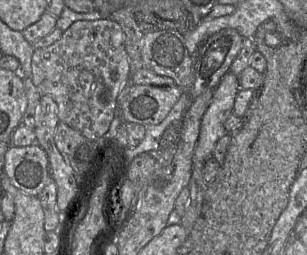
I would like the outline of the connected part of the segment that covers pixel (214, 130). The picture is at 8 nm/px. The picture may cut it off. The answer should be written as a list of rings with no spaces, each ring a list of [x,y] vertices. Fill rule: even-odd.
[[[226,73],[213,90],[212,100],[202,116],[198,140],[193,153],[193,163],[204,163],[212,157],[217,141],[224,136],[224,123],[232,114],[234,101],[240,90],[237,77]]]

